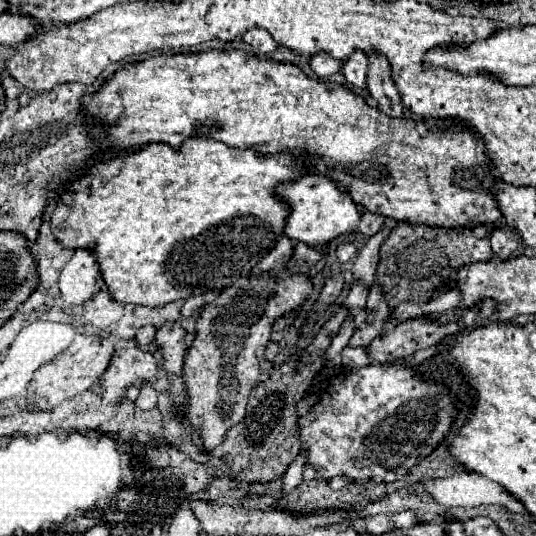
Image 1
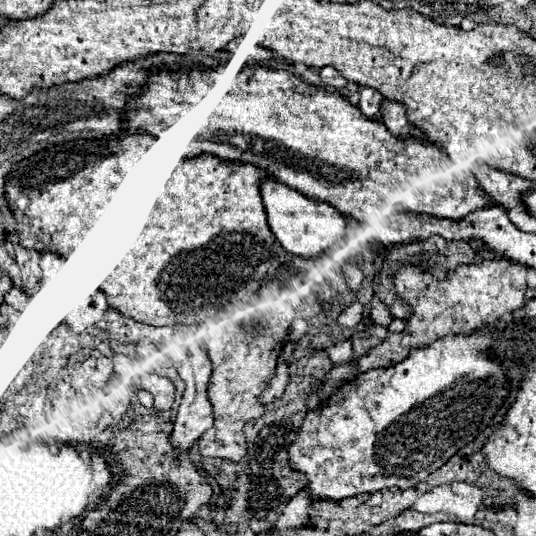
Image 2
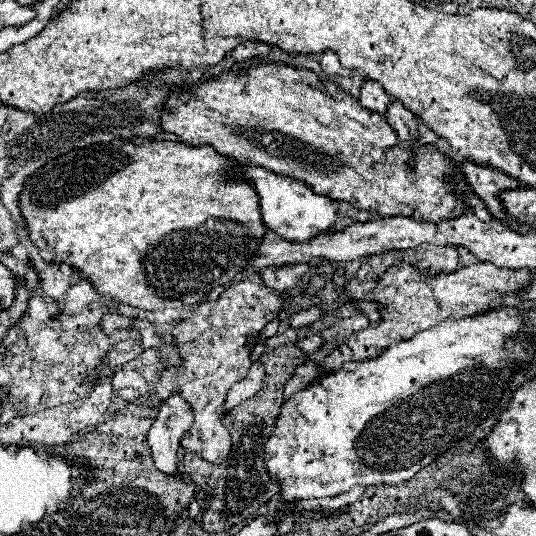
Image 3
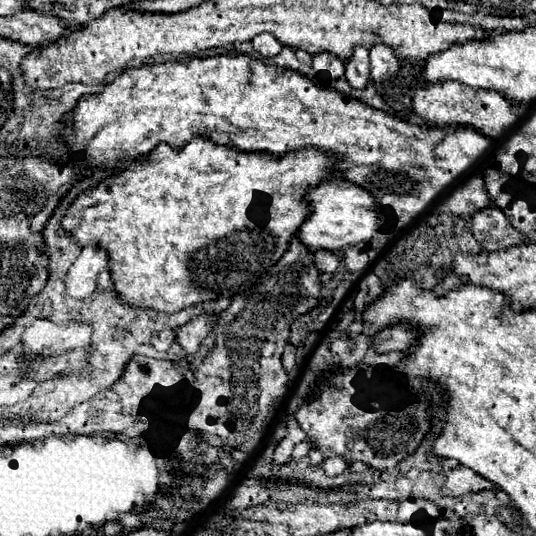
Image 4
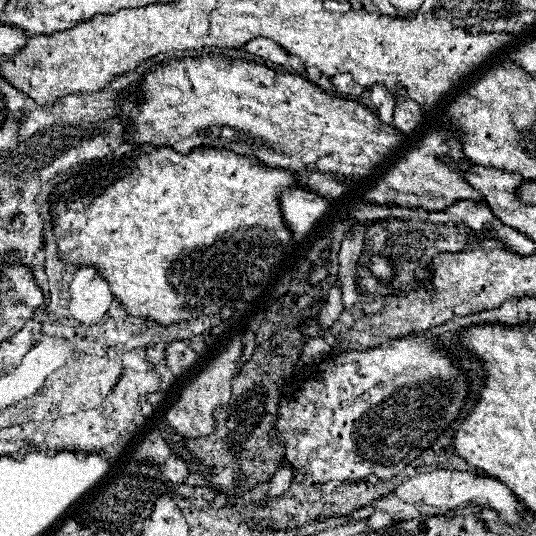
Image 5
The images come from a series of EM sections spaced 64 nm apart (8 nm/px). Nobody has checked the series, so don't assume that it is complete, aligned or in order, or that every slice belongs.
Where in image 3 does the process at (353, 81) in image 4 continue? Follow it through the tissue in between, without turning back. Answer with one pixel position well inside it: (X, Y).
(372, 97)

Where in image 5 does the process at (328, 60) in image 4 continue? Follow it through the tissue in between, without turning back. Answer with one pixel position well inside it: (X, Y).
(345, 85)

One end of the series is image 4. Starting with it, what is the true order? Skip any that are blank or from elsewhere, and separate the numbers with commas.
4, 1, 5, 2, 3

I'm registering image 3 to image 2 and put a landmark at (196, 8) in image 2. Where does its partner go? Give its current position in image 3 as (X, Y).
(205, 6)

